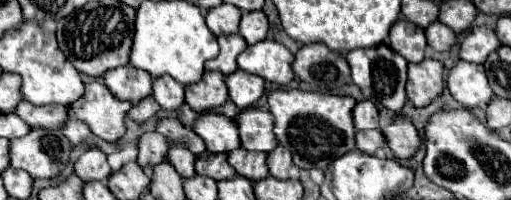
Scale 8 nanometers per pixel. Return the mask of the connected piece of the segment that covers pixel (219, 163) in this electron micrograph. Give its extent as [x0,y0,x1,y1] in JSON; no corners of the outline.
[194,152,236,180]

